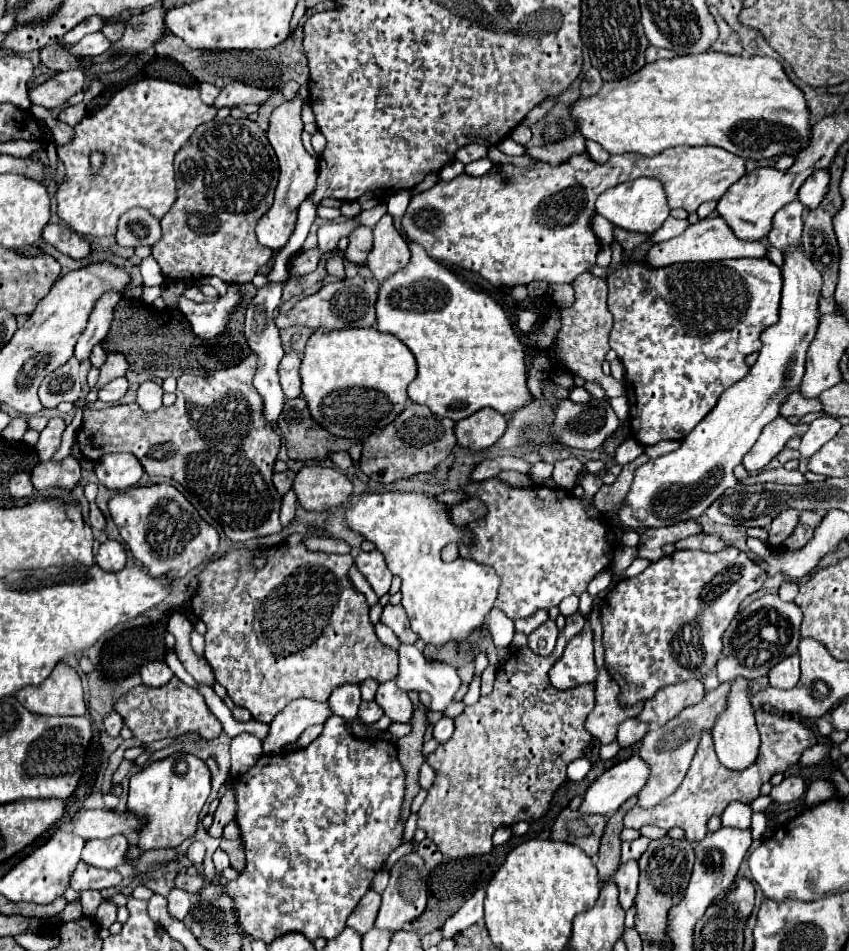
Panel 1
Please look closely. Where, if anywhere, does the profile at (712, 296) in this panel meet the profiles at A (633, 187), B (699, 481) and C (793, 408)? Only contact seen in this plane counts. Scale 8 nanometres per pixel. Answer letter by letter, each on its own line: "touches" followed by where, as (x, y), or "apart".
A: apart
B: touches (715, 404)
C: apart

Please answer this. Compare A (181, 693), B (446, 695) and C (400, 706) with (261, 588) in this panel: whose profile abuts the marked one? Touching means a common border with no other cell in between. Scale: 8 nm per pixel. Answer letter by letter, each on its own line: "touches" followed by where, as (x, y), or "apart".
A: apart
B: touches (398, 663)
C: touches (388, 680)

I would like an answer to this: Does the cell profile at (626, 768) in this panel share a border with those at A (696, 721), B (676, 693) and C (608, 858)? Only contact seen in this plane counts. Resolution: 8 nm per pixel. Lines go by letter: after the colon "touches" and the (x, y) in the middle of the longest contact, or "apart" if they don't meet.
A: touches (648, 776)
B: apart
C: touches (623, 805)

